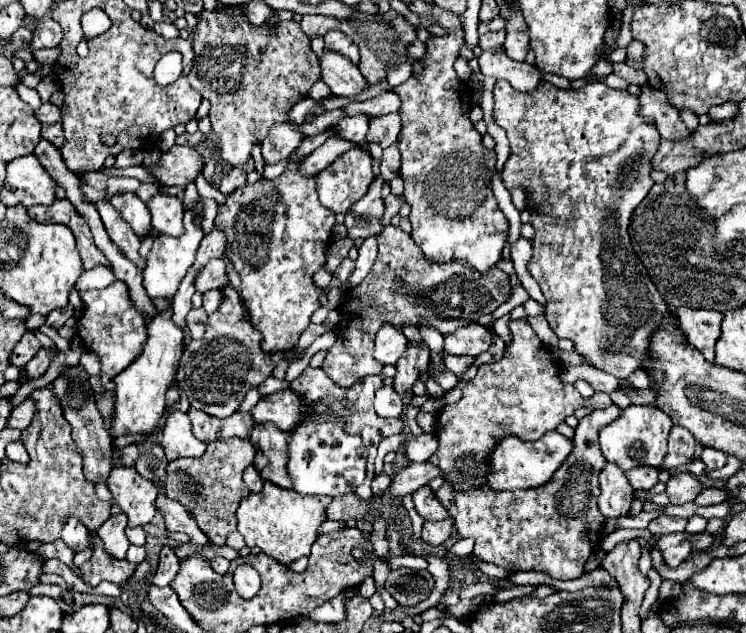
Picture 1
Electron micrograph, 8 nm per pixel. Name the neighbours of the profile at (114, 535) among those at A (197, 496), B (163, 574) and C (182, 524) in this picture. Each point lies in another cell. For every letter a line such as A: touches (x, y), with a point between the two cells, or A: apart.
A: apart
B: apart
C: apart

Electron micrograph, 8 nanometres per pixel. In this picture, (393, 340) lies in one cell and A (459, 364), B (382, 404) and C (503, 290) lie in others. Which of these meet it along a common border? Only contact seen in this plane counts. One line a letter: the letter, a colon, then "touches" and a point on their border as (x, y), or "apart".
A: apart
B: apart
C: touches (374, 340)

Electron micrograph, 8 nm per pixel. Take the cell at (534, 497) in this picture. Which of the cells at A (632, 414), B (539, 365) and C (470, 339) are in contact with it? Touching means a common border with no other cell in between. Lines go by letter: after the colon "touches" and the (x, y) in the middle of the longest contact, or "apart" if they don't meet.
A: touches (598, 433)
B: touches (463, 490)
C: apart

